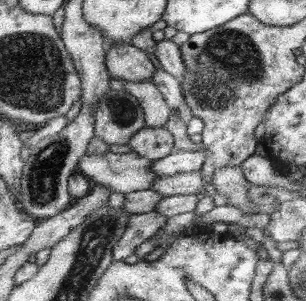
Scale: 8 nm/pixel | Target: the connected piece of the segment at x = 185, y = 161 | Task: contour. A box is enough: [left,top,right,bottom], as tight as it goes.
[153,146,205,178]

